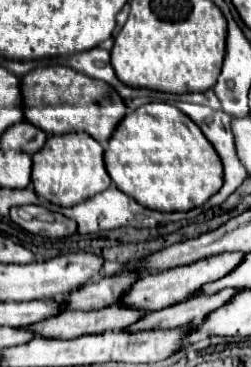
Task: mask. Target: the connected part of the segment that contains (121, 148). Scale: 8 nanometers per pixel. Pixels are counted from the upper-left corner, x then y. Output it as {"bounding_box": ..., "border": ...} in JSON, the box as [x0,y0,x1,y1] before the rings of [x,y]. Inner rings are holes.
{"bounding_box":[105,105,223,211],"border":[[[169,105],[159,107],[159,113],[147,107],[127,113],[105,151],[105,169],[117,189],[155,211],[201,207],[223,185],[223,167],[217,151],[185,113]]]}

